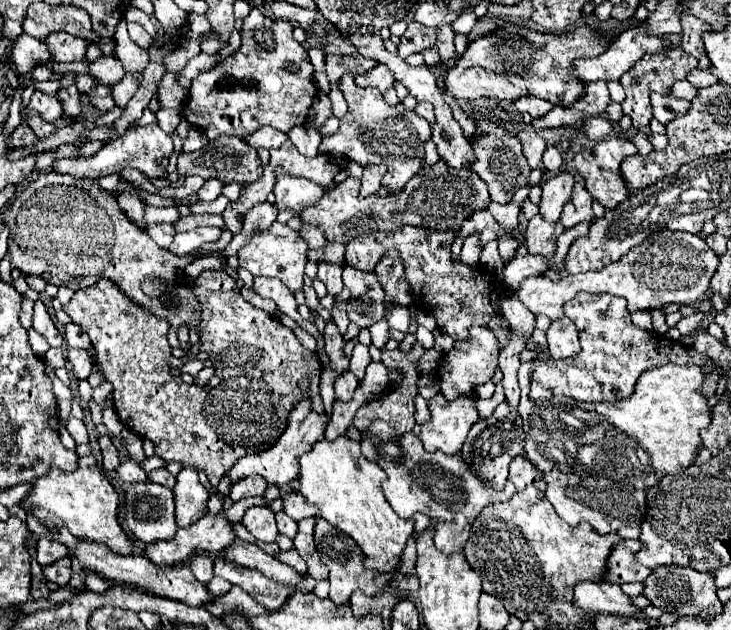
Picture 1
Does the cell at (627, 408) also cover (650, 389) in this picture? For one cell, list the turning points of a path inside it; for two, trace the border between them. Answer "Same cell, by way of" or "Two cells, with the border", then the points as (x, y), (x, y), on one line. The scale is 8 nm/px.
Same cell, by way of (646, 401)

